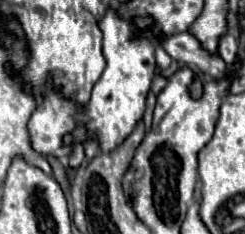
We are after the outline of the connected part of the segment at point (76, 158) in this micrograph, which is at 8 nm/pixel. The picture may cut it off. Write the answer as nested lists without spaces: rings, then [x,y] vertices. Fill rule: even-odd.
[[[78,143],[73,146],[72,153],[69,157],[69,166],[77,170],[85,157],[85,149],[83,143]]]

